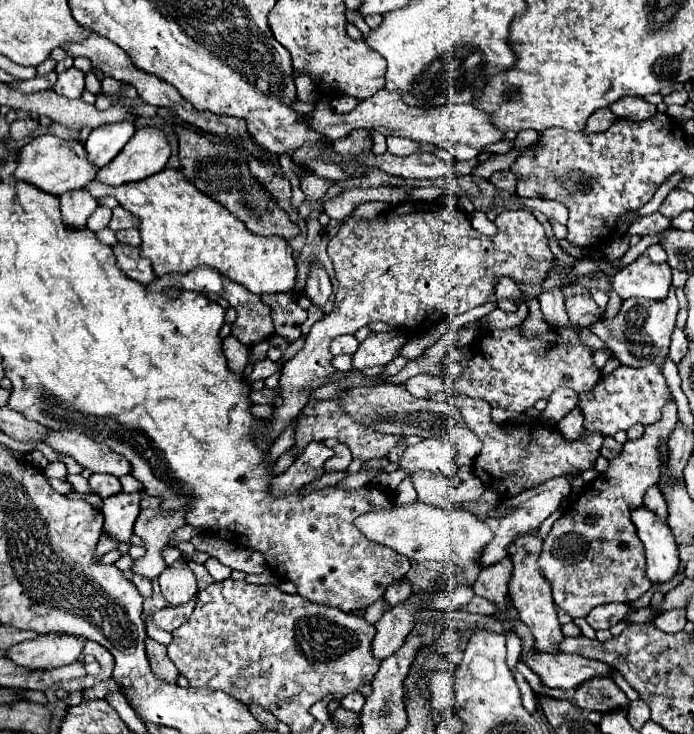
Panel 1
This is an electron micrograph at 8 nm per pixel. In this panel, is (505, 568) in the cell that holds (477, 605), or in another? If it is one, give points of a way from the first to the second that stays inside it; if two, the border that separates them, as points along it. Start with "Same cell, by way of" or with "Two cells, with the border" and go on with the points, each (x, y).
Two cells, with the border (475, 596), (481, 596), (485, 597), (485, 599), (490, 599), (490, 602), (493, 602), (498, 607), (499, 613)

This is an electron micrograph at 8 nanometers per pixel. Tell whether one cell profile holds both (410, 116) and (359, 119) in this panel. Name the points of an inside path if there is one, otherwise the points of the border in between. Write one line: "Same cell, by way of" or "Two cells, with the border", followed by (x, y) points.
Same cell, by way of (385, 119)

